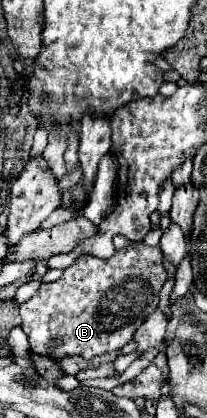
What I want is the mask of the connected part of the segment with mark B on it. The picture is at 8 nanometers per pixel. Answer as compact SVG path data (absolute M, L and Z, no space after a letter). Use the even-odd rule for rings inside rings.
M132 241L110 259L78 257L54 283L42 283L34 297L20 305L22 329L30 345L50 345L50 357L82 355L92 359L124 347L138 325L158 307L158 293L166 279L160 247Z

